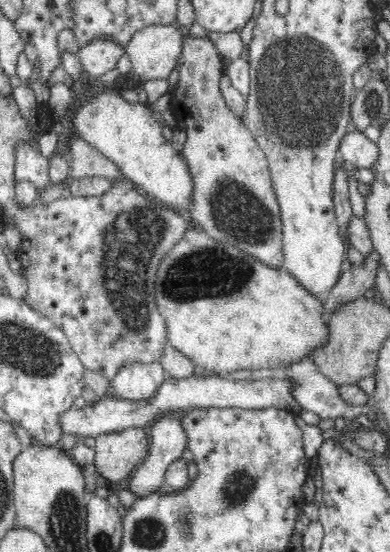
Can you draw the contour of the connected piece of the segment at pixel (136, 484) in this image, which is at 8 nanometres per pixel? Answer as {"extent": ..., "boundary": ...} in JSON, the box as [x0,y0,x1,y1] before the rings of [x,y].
{"extent":[126,415,189,498],"boundary":[[[166,415],[148,428],[150,429],[148,457],[137,466],[126,487],[140,498],[160,490],[167,468],[175,460],[182,458],[189,443],[185,429],[180,425],[180,417]]]}

